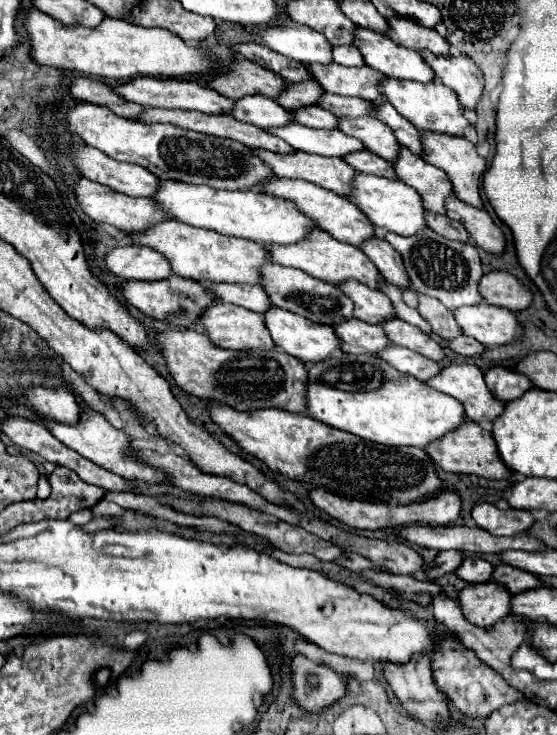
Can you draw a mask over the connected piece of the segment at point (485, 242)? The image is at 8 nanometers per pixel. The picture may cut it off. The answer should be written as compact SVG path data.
M456 195L446 197L444 207L450 219L462 223L464 229L468 229L468 235L476 243L476 247L484 247L484 251L488 253L504 251L504 233L500 227L494 225L494 221L484 209L476 209L460 201Z

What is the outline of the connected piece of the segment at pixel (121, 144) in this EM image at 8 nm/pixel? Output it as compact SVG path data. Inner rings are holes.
M78 103L68 111L66 125L68 131L78 135L86 145L100 149L116 161L142 165L158 179L208 185L214 189L252 189L256 181L274 177L272 173L268 173L268 169L264 169L264 165L260 165L260 161L256 161L256 157L248 157L248 147L244 147L242 143L164 123L140 123L112 115L110 109L104 109L100 105Z

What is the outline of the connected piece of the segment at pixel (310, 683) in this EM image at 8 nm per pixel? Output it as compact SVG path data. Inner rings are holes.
M294 655L290 669L292 701L308 713L320 713L346 695L346 673L336 673L332 667L304 655Z

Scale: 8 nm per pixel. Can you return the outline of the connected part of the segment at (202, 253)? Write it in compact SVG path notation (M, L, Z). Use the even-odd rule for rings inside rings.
M172 219L150 225L144 231L120 231L120 233L126 235L132 241L132 245L144 245L162 253L168 259L174 275L198 281L202 285L210 285L210 281L258 285L260 277L256 277L254 269L256 267L260 269L260 265L268 263L268 255L264 253L264 247L260 243L228 237L222 233L212 233L208 229L180 225L180 221L172 221Z

